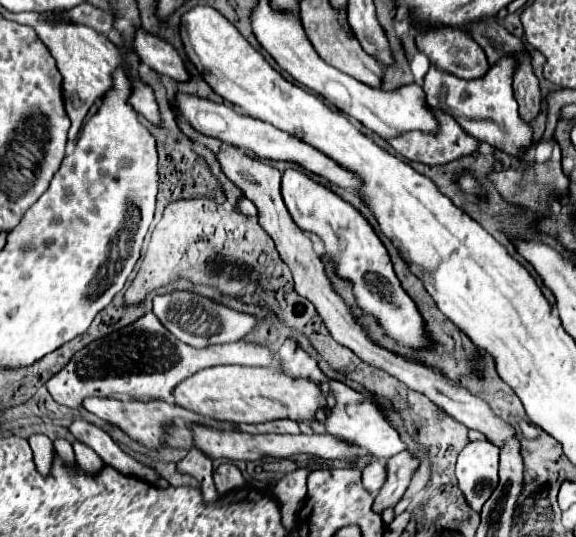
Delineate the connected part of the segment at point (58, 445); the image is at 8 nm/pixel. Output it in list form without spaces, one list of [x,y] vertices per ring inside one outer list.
[[[58,438],[53,442],[54,448],[67,467],[72,467],[75,463],[75,455],[72,444],[63,438]]]

